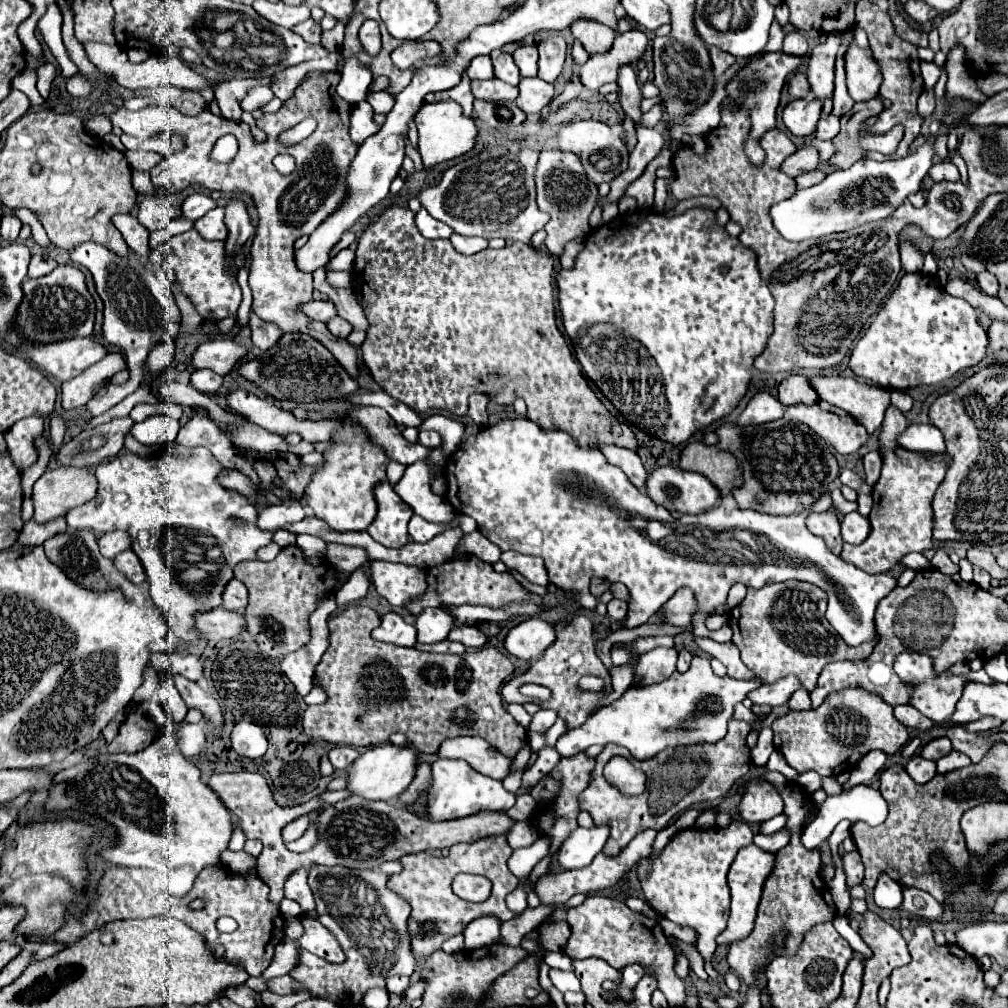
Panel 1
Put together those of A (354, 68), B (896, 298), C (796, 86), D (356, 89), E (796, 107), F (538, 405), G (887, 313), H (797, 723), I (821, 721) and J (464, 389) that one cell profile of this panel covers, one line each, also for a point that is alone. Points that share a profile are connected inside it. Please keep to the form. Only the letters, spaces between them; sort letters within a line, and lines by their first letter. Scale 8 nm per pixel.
A D
B G
C
E
F J
H I

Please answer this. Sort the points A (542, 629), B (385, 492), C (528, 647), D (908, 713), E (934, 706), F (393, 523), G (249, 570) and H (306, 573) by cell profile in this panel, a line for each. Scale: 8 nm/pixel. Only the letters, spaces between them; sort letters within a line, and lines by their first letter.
A C
B F
D
E
G H

